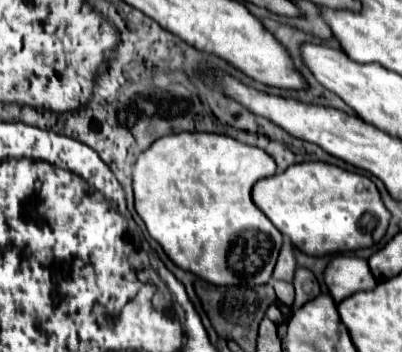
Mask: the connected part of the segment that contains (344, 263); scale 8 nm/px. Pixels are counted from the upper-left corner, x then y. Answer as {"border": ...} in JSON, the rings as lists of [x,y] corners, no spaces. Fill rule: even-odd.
{"border":[[[334,257],[324,271],[324,283],[336,303],[358,291],[376,287],[366,259],[360,257]]]}

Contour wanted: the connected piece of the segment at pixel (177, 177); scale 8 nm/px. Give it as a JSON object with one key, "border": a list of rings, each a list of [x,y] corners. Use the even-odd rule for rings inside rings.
{"border":[[[174,133],[156,139],[134,163],[134,207],[146,223],[152,239],[160,243],[164,253],[184,271],[198,275],[212,285],[238,285],[246,279],[264,285],[272,277],[282,233],[254,205],[250,191],[256,181],[276,173],[274,159],[252,145],[240,143],[228,135],[216,133]]]}

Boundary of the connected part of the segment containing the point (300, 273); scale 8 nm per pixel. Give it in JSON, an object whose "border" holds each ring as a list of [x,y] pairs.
{"border":[[[298,267],[296,275],[294,275],[294,289],[296,289],[296,297],[294,297],[294,309],[302,307],[306,301],[314,299],[316,295],[320,295],[320,285],[314,277],[312,271]]]}

